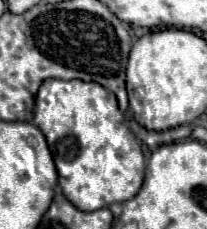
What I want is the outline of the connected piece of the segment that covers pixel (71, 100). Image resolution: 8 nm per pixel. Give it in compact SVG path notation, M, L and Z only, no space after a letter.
M44 80L34 106L34 124L48 140L54 164L58 170L58 184L64 196L84 212L92 212L114 202L126 202L136 196L144 180L144 154L140 140L130 132L124 114L118 110L116 96L96 82L82 80Z

